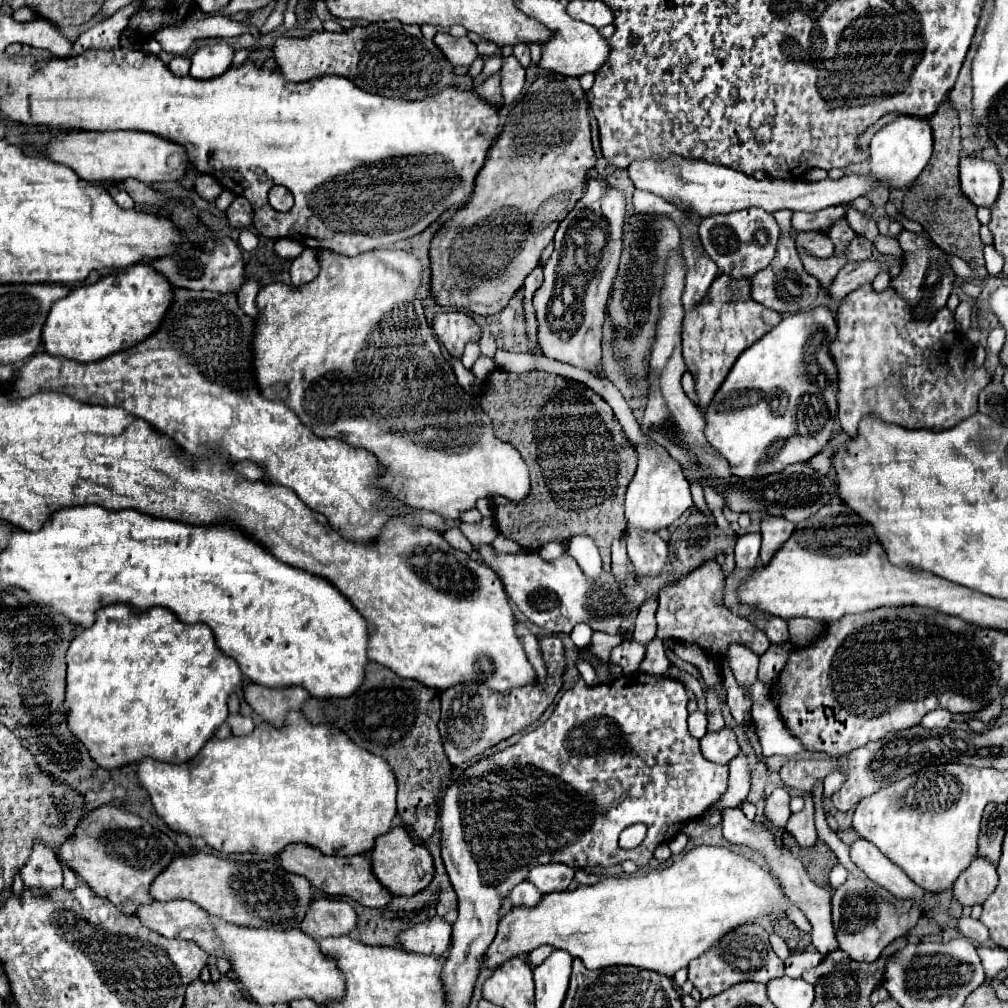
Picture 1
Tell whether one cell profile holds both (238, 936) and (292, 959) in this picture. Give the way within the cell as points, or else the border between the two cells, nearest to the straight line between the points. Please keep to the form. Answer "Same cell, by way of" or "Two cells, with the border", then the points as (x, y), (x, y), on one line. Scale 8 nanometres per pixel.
Same cell, by way of (265, 947)

